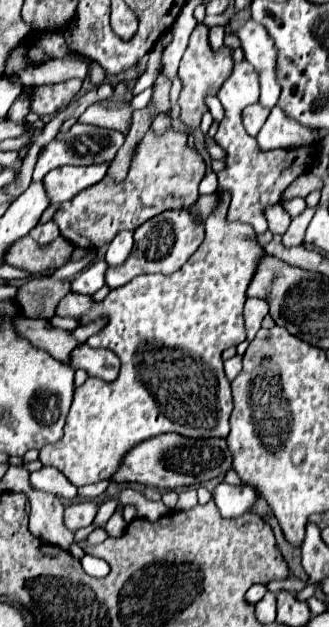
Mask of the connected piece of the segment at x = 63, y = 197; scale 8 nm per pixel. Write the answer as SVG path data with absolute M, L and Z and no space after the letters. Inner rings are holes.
M107 163L89 165L89 167L63 165L57 169L51 169L43 177L43 185L47 187L47 197L51 199L51 203L59 205L63 201L69 201L81 189L101 181L105 177L105 171L107 171Z

